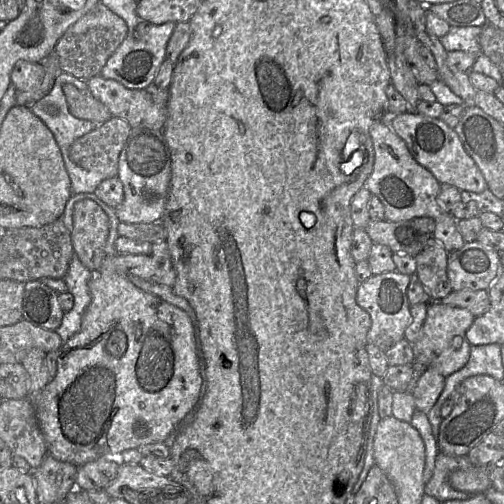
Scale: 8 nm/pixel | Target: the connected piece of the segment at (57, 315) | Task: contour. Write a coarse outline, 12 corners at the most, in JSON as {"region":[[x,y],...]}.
{"region":[[41,280],[26,282],[23,318],[56,331],[65,313]]}

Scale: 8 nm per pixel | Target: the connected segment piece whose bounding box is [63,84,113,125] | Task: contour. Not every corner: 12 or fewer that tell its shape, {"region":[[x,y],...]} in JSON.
{"region":[[63,92],[71,114],[99,125],[113,116],[91,93]]}

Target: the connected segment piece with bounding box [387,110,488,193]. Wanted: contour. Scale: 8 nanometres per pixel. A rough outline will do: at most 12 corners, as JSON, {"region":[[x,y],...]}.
{"region":[[413,110],[387,118],[437,181],[481,193],[485,178],[459,136]]}

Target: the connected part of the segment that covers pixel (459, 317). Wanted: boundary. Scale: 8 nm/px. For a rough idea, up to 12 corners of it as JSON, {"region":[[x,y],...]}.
{"region":[[428,304],[414,363],[443,377],[469,360],[475,316]]}

